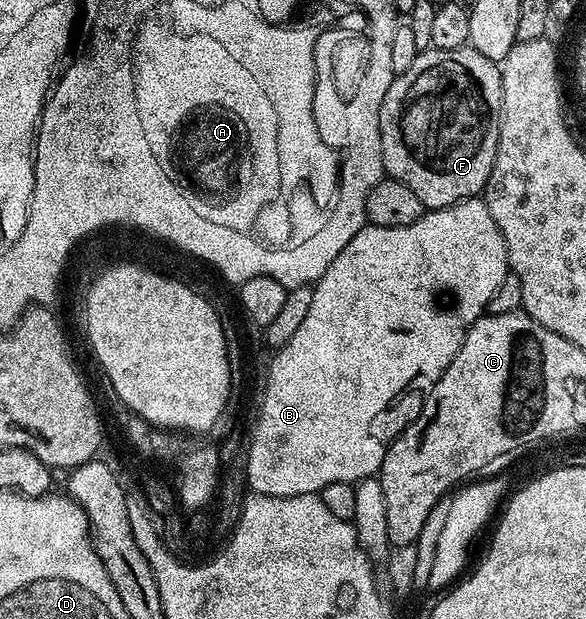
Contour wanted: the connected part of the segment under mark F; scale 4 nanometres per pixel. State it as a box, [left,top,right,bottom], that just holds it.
[380,48,502,210]

